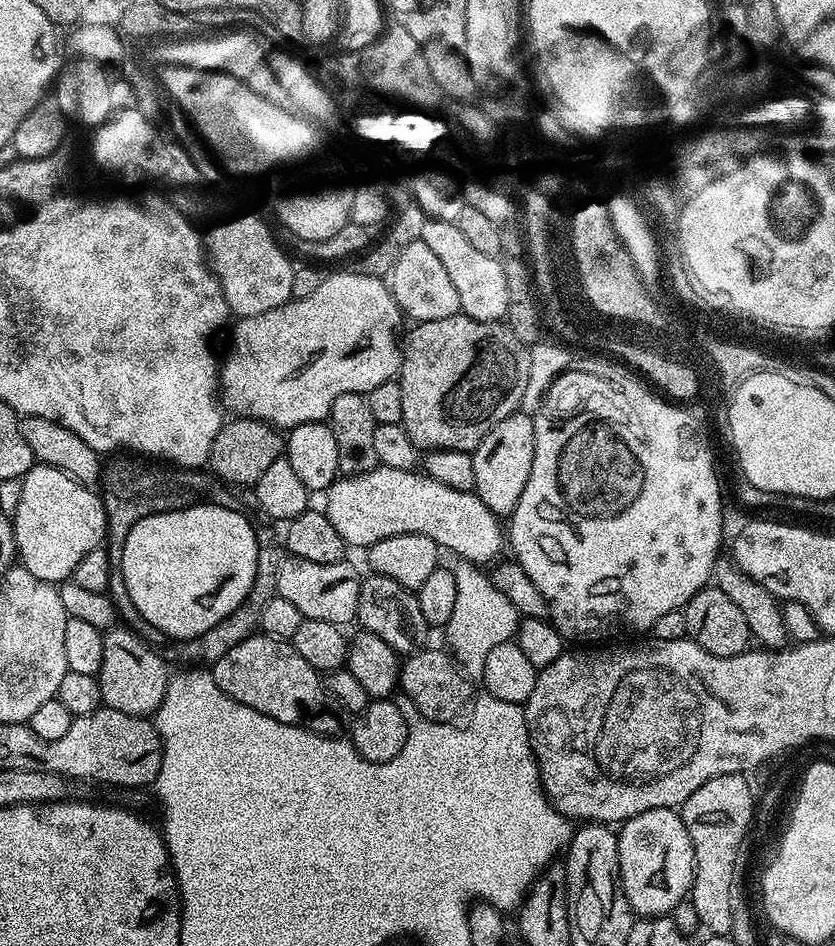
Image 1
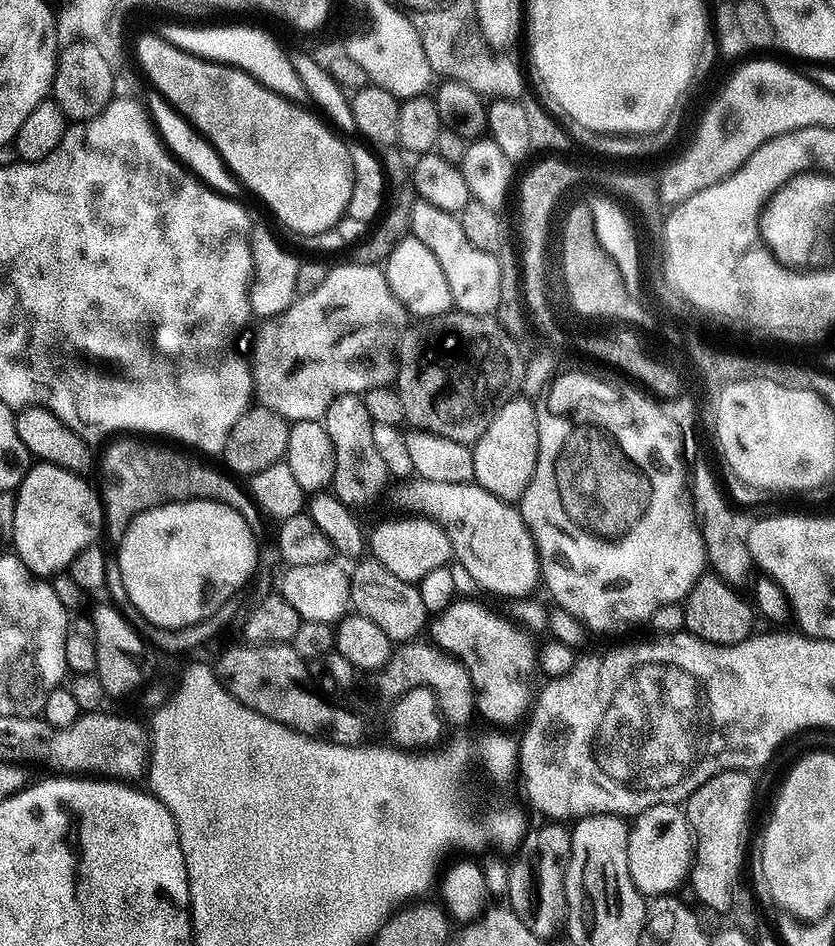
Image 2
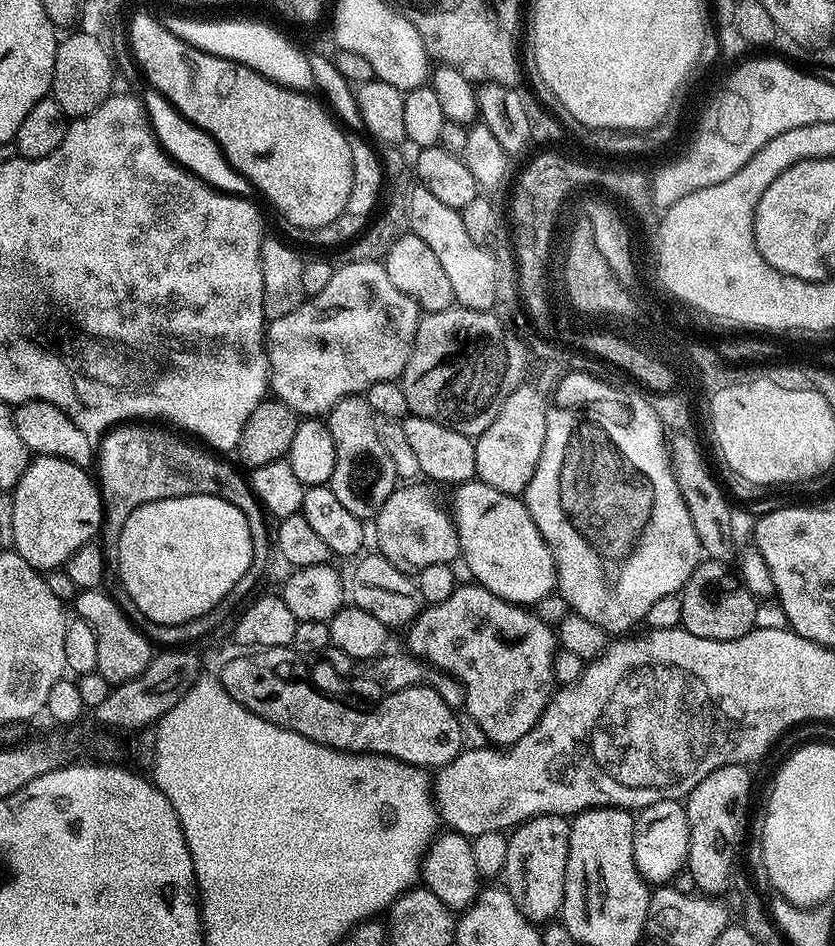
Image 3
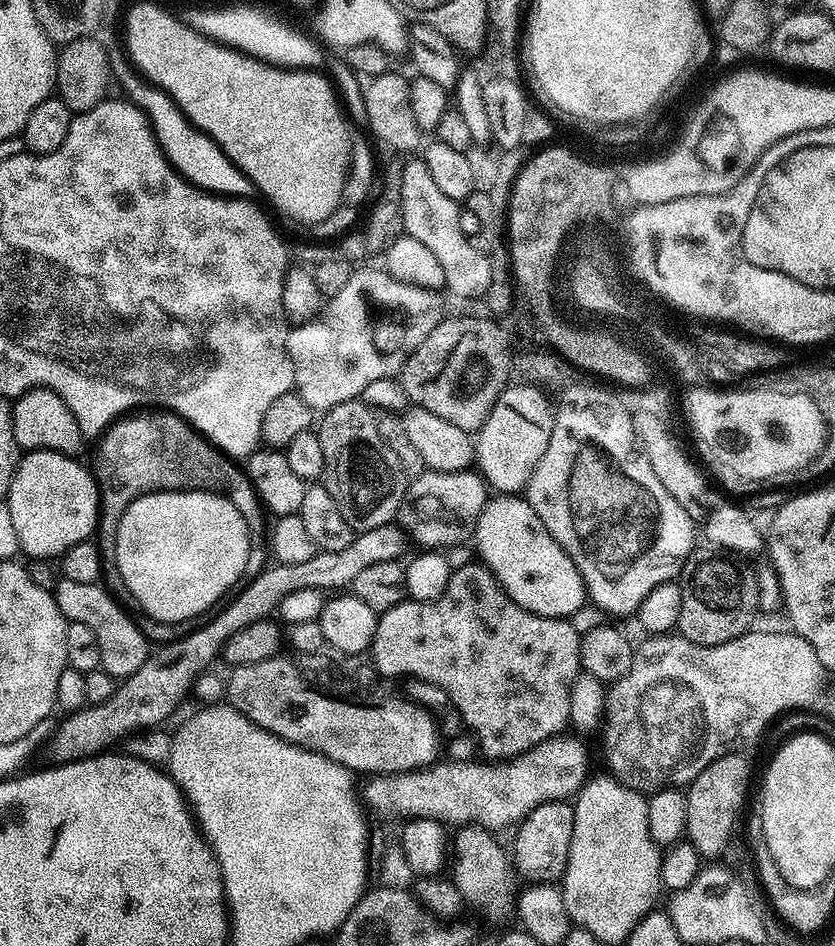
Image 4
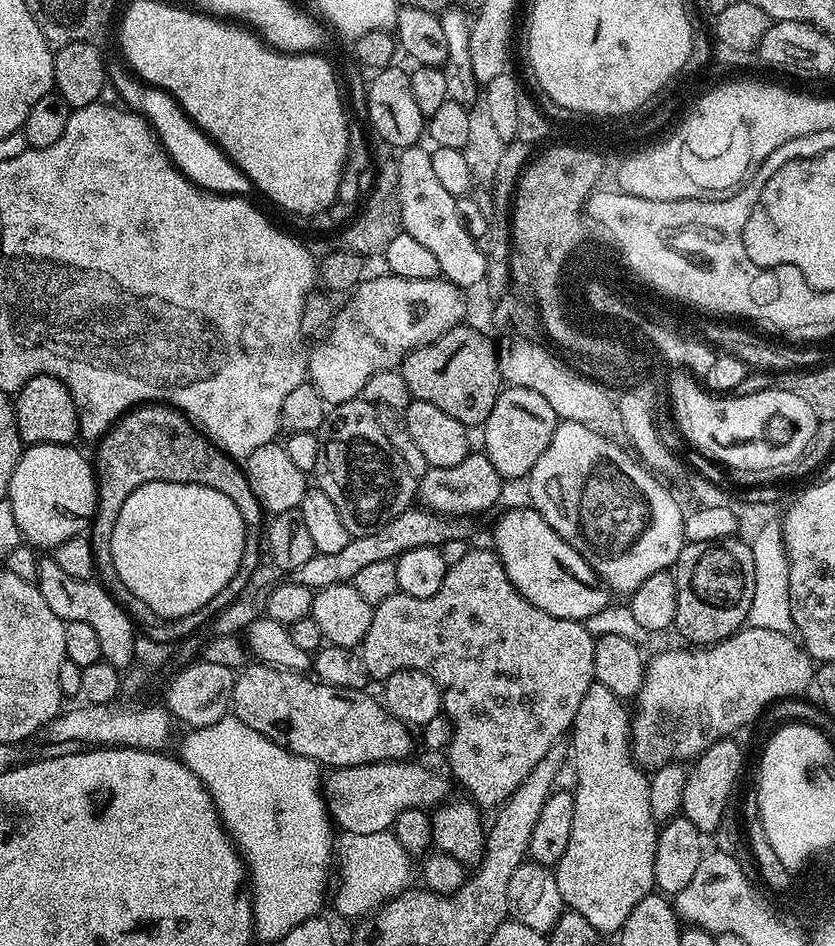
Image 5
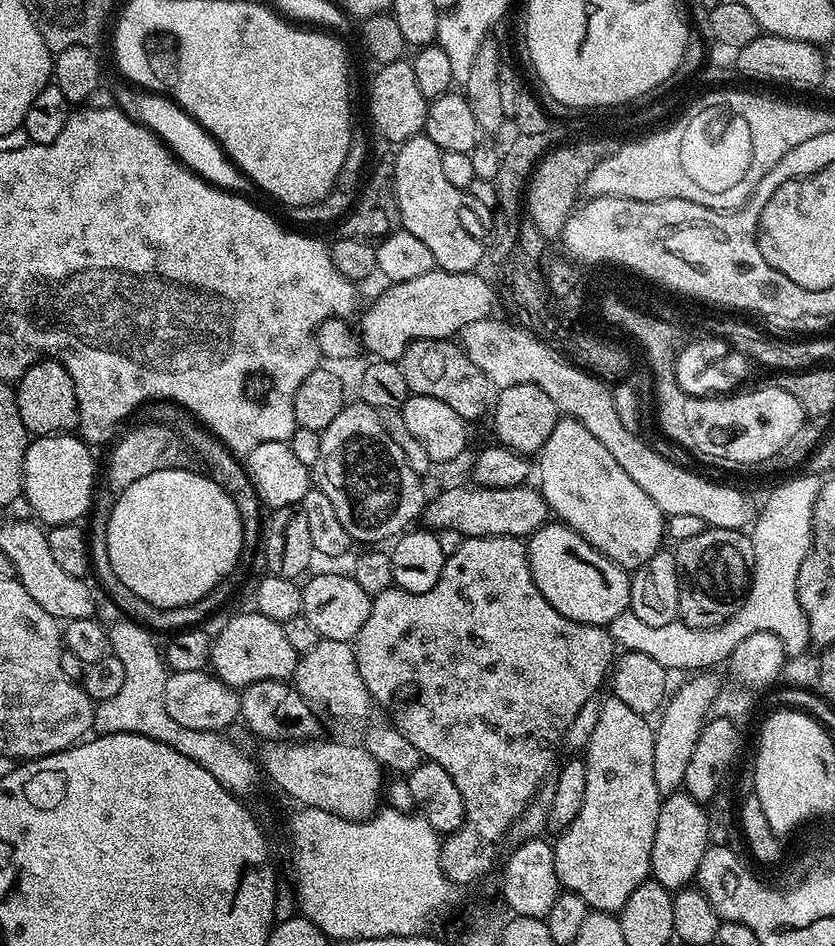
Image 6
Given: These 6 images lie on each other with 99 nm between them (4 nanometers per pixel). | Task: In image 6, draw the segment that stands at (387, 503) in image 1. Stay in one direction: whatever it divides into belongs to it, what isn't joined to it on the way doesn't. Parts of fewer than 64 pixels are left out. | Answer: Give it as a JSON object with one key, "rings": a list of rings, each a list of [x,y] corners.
{"rings":[[[549,522],[527,537],[528,565],[542,598],[566,618],[583,624],[606,626],[618,614],[629,611],[629,573],[618,567],[573,528],[559,522]]]}

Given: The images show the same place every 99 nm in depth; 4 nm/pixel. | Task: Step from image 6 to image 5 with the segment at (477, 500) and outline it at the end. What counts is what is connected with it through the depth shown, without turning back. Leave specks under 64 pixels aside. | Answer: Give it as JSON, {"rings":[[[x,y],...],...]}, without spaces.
{"rings":[[[413,506],[398,514],[398,518],[390,518],[386,526],[370,534],[351,537],[349,544],[334,554],[317,552],[310,558],[310,562],[296,568],[294,580],[295,583],[313,590],[347,584],[352,581],[354,574],[358,574],[358,570],[371,566],[374,562],[395,560],[396,557],[406,554],[406,550],[418,550],[422,546],[440,548],[451,540],[464,540],[468,536],[468,524],[469,521],[464,518],[441,516],[439,512],[430,512],[423,506]]]}

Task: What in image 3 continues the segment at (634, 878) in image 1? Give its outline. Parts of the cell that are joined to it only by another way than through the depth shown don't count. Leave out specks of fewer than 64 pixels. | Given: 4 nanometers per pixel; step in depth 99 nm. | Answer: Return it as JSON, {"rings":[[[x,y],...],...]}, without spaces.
{"rings":[[[663,800],[639,809],[634,819],[634,860],[641,876],[652,886],[664,886],[685,871],[690,850],[688,809],[679,800]]]}

